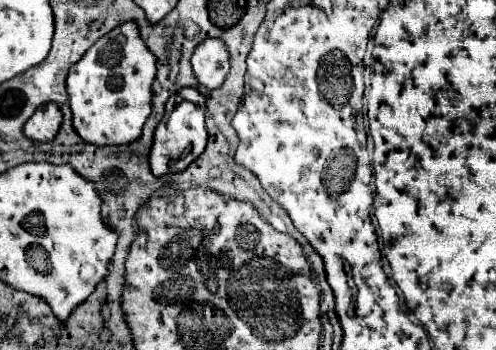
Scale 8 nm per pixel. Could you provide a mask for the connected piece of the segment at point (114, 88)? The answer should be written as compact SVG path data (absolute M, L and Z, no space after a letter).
M134 20L104 34L70 68L66 88L70 96L74 130L82 140L96 146L118 146L134 142L152 114L152 82L156 78L156 56L150 54Z

